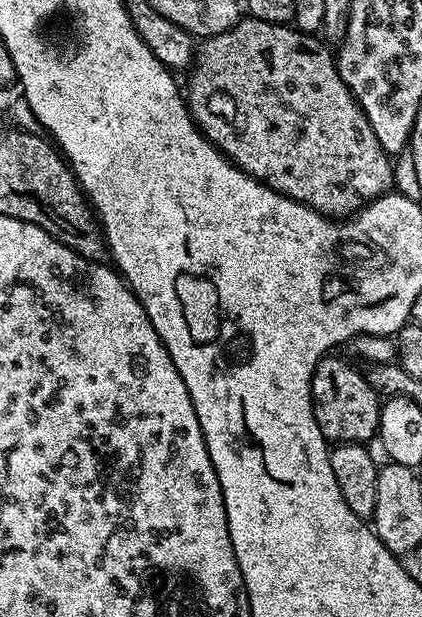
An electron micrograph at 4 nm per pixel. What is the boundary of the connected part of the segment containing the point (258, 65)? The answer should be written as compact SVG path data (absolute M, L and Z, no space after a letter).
M241 18L229 30L221 34L204 39L198 45L194 61L189 69L187 84L185 80L185 99L187 107L191 110L191 117L199 125L200 130L207 135L209 142L219 147L220 152L232 160L245 174L257 178L265 186L269 186L282 196L293 198L297 202L307 204L313 210L317 210L322 216L332 218L346 218L354 216L364 202L370 202L384 192L392 191L395 180L395 172L391 169L392 157L377 142L377 134L373 134L373 126L365 118L361 106L353 98L349 86L345 84L339 73L339 65L336 57L326 48L328 45L318 35L301 32L295 26L286 24L274 24L252 18Z

